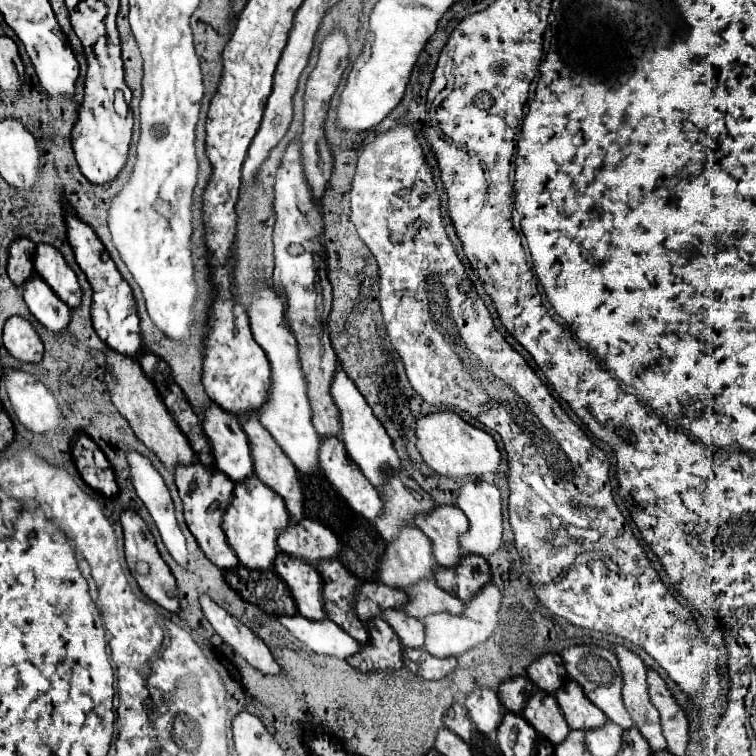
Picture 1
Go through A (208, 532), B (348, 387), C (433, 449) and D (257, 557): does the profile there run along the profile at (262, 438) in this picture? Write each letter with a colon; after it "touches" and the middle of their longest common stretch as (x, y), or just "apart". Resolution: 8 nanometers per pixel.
A: apart
B: apart
C: apart
D: touches (276, 493)

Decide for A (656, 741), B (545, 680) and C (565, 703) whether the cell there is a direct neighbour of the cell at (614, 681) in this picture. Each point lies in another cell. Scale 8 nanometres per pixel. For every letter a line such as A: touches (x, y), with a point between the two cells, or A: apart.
A: touches (622, 687)
B: touches (564, 665)
C: touches (588, 697)

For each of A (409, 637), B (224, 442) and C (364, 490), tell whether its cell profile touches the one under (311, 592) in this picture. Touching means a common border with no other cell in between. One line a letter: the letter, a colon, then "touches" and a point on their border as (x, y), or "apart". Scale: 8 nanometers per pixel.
A: apart
B: apart
C: apart

